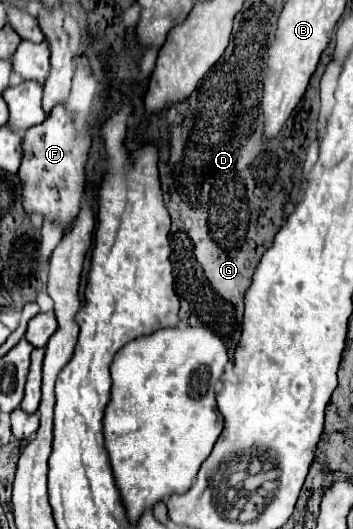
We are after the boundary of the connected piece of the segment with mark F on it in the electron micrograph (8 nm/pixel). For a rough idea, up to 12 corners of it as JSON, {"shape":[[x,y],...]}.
{"shape":[[65,105],[23,135],[27,215],[69,233],[89,133]]}

